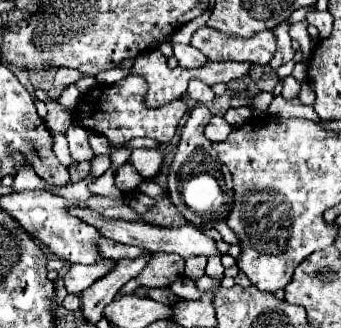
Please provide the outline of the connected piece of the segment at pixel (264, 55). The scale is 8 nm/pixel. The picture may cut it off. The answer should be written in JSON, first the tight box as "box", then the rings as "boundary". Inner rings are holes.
{"box":[190,27,276,65],"boundary":[[[200,27],[190,45],[200,49],[208,61],[248,61],[252,65],[268,65],[276,51],[276,37],[270,29],[244,39],[218,33],[218,29],[212,27]]]}

